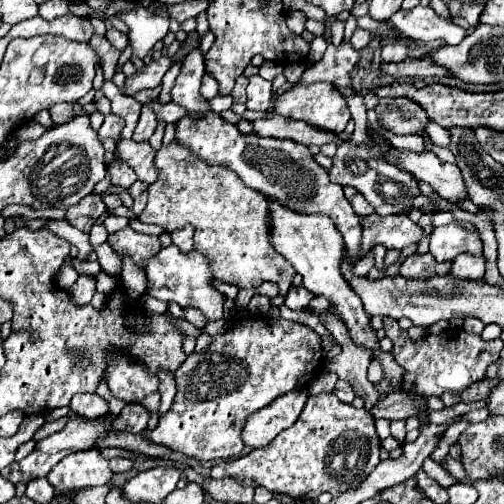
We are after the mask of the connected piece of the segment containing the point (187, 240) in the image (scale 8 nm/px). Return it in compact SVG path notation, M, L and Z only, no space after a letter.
M185 225L177 231L173 231L171 239L173 239L173 245L177 245L181 253L193 251L193 227L191 225Z

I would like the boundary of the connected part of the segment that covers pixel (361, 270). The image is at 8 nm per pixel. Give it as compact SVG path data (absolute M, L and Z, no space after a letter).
M370 251L363 259L353 265L352 271L358 276L366 276L374 266L374 255L373 252Z

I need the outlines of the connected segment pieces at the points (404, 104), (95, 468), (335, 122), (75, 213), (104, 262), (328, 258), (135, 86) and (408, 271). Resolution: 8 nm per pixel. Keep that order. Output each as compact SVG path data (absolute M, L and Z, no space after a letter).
M383 97L379 99L377 107L377 121L387 131L395 135L425 135L425 125L429 123L427 113L423 107L413 103L407 97Z
M85 449L85 451L71 453L71 455L63 457L47 475L49 483L55 487L57 493L61 489L83 489L83 487L91 487L91 485L105 485L111 477L113 477L113 473L109 469L109 459L101 455L101 449Z
M333 83L295 85L277 97L273 111L283 117L301 119L335 133L341 133L351 119L347 101Z
M87 195L77 205L67 209L67 221L77 227L79 231L89 233L93 223L99 219L99 215L105 211L105 203L99 195Z
M105 242L97 248L97 256L101 267L112 274L119 274L122 260L115 254L112 248Z
M277 201L269 203L269 215L273 217L273 247L295 267L295 271L303 277L303 287L309 289L313 295L323 295L329 299L329 303L339 311L339 317L349 329L349 335L355 345L363 349L373 351L373 359L381 363L383 367L383 379L375 383L375 389L379 395L389 395L389 393L405 393L413 395L411 391L405 391L405 369L397 365L393 353L381 351L377 331L371 327L371 317L365 315L363 303L357 297L357 293L351 289L347 279L343 277L341 265L347 259L345 253L345 243L341 233L337 233L337 227L329 217L325 215L303 215L303 213L293 213L291 209L281 207Z
M173 41L167 47L167 55L163 55L161 59L151 61L141 71L137 71L135 75L127 77L127 81L125 81L125 95L133 95L139 89L153 89L153 87L161 85L161 79L163 79L165 71L171 65L171 57L179 51L179 47L181 47L181 43L179 41Z
M425 253L425 255L409 255L401 267L399 267L399 273L405 277L405 279L429 279L429 277L435 277L435 275L447 275L449 273L449 265L451 263L437 263L433 261L433 255L431 253Z

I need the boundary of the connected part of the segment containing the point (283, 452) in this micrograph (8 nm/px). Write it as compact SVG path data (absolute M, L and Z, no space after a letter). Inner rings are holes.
M321 393L317 397L309 397L295 425L281 431L275 441L263 449L255 449L245 457L213 465L213 479L223 479L227 475L237 479L249 479L253 485L263 485L269 491L283 493L293 499L315 499L321 493L331 493L333 497L339 497L351 489L357 489L357 485L361 485L361 481L365 481L365 477L379 463L381 439L375 433L373 417L369 417L364 408L356 409L353 405L329 397L335 395ZM346 433L359 435L359 459L349 457L349 463L345 463L345 467L337 471L331 467L331 459L341 447L345 447L345 439L351 439L351 435L345 437Z

